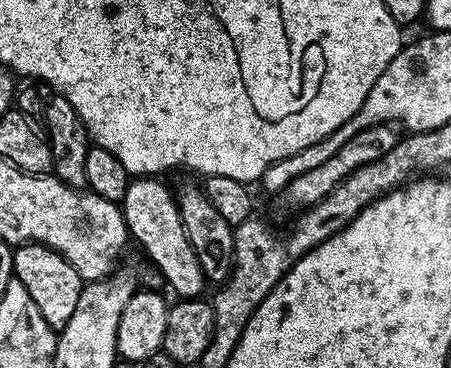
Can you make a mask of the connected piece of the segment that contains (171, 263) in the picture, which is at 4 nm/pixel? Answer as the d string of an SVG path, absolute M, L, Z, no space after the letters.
M152 175L129 180L122 208L131 240L137 241L148 252L148 257L156 264L157 271L168 280L169 287L177 293L175 296L180 299L200 297L206 278L202 263L198 263L198 255L194 255L194 247L186 235L180 206L173 190L171 193L160 179Z

